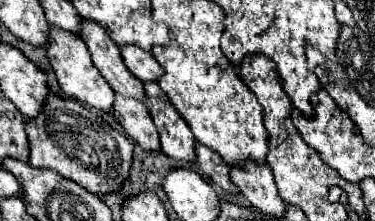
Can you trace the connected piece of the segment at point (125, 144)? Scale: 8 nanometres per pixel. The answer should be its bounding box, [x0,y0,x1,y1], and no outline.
[26,94,134,196]

